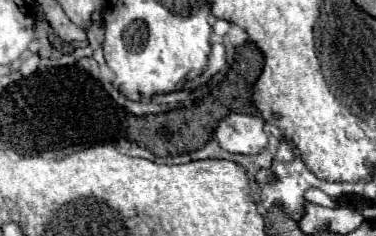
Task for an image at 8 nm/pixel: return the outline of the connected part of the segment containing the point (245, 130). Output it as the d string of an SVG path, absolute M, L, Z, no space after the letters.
M227 115L217 131L215 137L219 145L229 153L261 153L267 147L267 133L263 131L265 121L255 115Z

